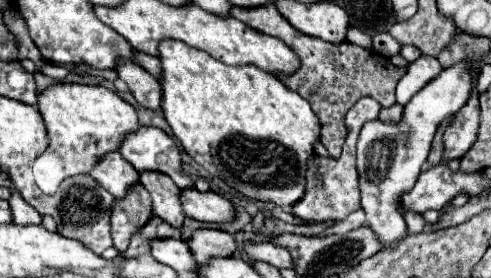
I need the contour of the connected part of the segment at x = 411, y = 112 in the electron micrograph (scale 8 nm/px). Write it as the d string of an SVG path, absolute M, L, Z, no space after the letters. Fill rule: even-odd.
M456 64L452 68L444 68L404 106L404 116L400 124L388 124L382 120L370 120L368 124L364 124L356 152L362 208L366 212L366 226L376 232L384 248L390 248L400 238L404 238L406 222L402 216L400 198L412 190L412 184L422 172L422 164L428 158L436 128L452 112L458 112L464 106L470 90L472 78L468 74L468 64Z

